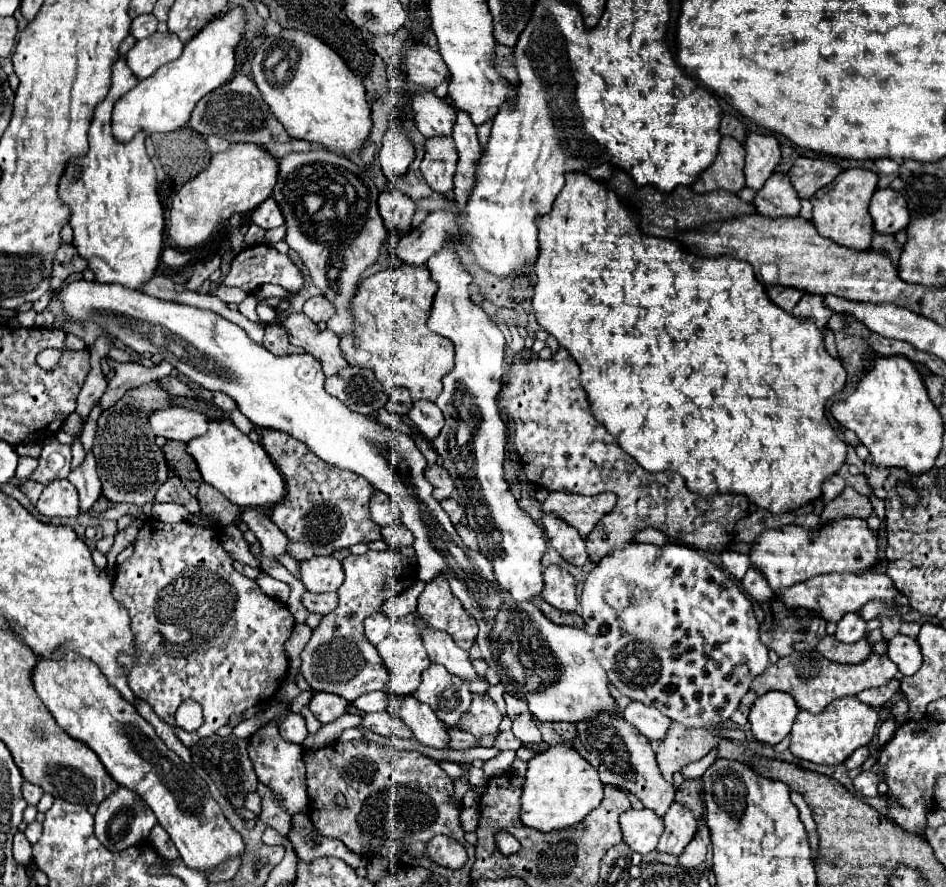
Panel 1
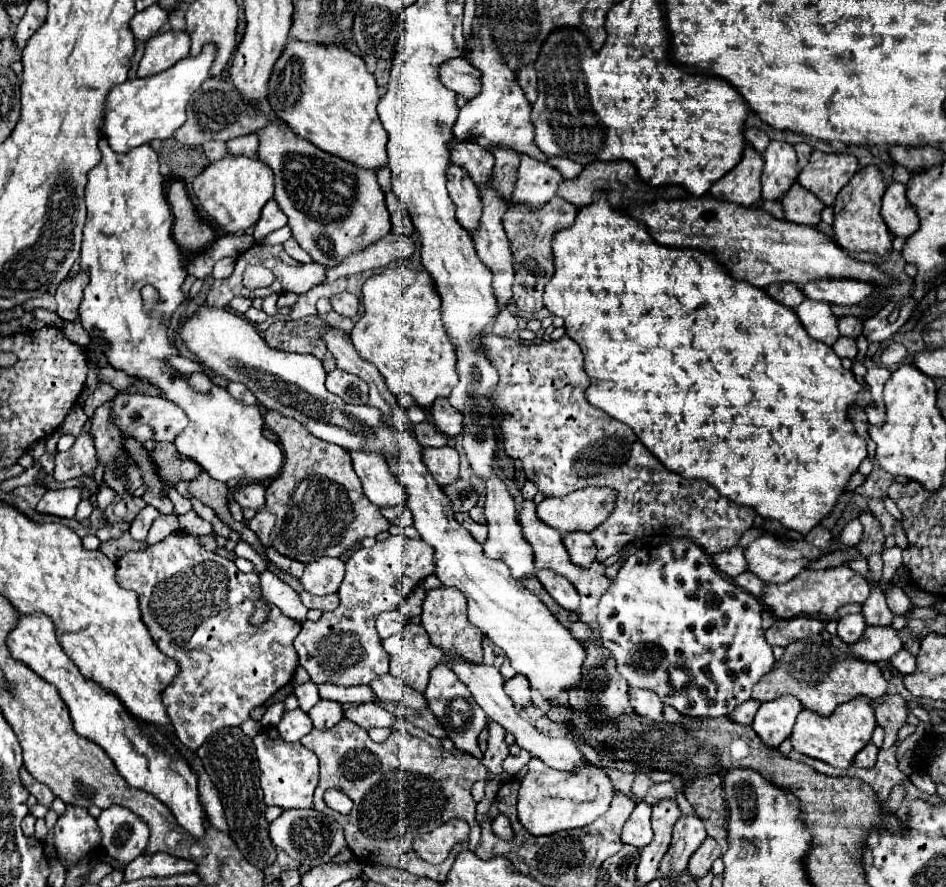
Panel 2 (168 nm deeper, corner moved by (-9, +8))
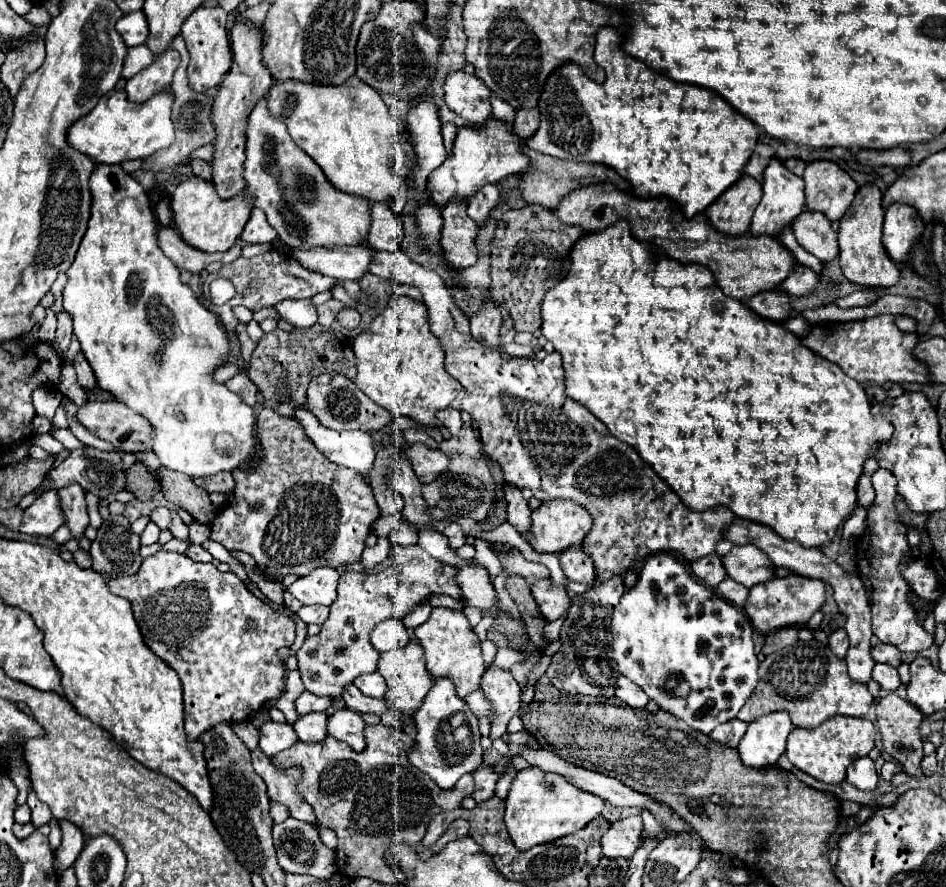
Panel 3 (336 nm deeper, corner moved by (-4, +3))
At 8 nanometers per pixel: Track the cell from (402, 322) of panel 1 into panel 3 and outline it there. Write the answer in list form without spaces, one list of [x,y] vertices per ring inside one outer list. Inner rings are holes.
[[[391,296],[391,300],[379,308],[373,322],[353,340],[357,378],[355,384],[379,406],[391,410],[395,416],[411,416],[425,426],[441,426],[435,420],[439,408],[447,408],[461,392],[461,384],[445,370],[445,354],[439,338],[429,330],[427,308],[423,302],[409,296]]]

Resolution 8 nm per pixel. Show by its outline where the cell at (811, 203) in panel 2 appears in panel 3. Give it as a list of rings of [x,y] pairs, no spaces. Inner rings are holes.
[[[803,210],[793,222],[791,230],[809,254],[817,256],[821,262],[827,262],[837,256],[837,232],[831,230],[831,222],[821,212]]]

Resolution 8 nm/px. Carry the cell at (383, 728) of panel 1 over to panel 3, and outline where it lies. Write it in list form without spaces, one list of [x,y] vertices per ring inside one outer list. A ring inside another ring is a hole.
[[[343,708],[329,716],[327,732],[335,736],[341,742],[351,744],[353,750],[363,750],[365,748],[365,720],[361,712]]]

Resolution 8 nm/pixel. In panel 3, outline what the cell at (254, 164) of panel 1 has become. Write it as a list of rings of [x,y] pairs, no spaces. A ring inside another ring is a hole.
[[[193,176],[175,188],[175,192],[171,194],[171,208],[175,216],[173,224],[183,240],[187,240],[195,248],[201,248],[203,252],[225,252],[237,242],[237,236],[243,232],[253,210],[253,196],[243,190],[233,198],[221,200],[211,180]]]

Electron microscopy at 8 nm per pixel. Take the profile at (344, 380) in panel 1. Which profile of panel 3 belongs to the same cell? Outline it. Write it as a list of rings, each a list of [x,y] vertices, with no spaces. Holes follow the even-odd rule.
[[[343,374],[335,376],[319,376],[317,380],[311,380],[309,390],[307,390],[307,404],[311,412],[321,420],[331,430],[363,430],[363,432],[373,432],[381,430],[387,424],[391,424],[395,418],[389,410],[385,410],[367,398],[353,380],[345,378]]]

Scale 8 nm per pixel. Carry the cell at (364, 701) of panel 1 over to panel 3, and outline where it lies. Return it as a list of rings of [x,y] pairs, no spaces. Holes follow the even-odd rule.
[[[303,692],[297,698],[297,712],[299,714],[309,714],[309,712],[327,712],[327,708],[333,704],[331,696],[317,696],[313,692]]]

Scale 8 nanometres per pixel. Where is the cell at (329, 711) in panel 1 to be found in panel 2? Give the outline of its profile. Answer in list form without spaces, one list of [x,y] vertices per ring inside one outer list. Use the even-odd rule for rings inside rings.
[[[318,701],[310,711],[308,711],[314,729],[330,729],[334,725],[338,725],[344,717],[342,713],[342,705],[338,705],[336,701]]]

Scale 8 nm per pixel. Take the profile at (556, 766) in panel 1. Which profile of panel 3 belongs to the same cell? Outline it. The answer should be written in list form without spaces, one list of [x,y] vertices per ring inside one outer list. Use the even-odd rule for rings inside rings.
[[[525,768],[517,772],[505,798],[505,826],[515,846],[519,850],[529,850],[537,844],[545,844],[561,836],[579,832],[593,818],[597,818],[603,808],[605,802],[599,796],[575,788],[563,776],[543,772],[539,768]]]

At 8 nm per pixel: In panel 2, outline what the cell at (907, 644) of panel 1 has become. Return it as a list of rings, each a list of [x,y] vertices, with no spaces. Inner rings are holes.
[[[906,649],[898,651],[898,655],[890,657],[890,665],[900,673],[900,675],[910,675],[916,669],[916,657],[912,657]]]

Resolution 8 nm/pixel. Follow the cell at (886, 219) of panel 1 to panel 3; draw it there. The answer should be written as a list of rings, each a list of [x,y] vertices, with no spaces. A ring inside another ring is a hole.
[[[893,202],[885,208],[883,246],[895,262],[905,262],[913,242],[923,234],[923,222],[913,206]]]

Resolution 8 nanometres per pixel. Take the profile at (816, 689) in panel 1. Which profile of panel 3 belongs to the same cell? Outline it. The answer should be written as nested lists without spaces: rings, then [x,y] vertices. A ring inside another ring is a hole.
[[[799,640],[789,648],[769,654],[761,662],[759,684],[751,694],[751,698],[739,710],[737,718],[745,722],[753,722],[763,714],[769,714],[775,710],[787,710],[795,726],[813,728],[837,714],[861,718],[869,712],[873,702],[875,698],[867,690],[867,684],[859,684],[851,680],[847,674],[845,662],[841,658],[833,656],[833,652],[817,640],[811,640],[811,642]]]

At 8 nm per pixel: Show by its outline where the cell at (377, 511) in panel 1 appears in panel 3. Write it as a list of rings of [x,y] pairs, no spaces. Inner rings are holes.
[[[297,410],[295,418],[303,424],[307,436],[313,440],[313,444],[333,462],[341,464],[345,468],[355,470],[367,484],[371,482],[371,470],[375,464],[375,444],[371,440],[371,434],[355,430],[355,432],[335,432],[329,428],[323,428],[319,420],[307,412]]]

